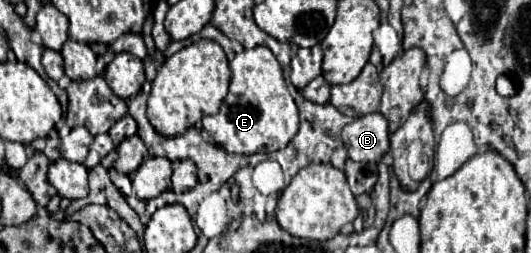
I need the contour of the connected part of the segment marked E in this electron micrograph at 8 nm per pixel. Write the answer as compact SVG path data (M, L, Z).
M253 47L235 55L229 63L231 85L221 111L213 117L203 117L203 129L229 153L253 155L273 153L283 149L299 131L299 111L287 91L283 71L269 47Z

